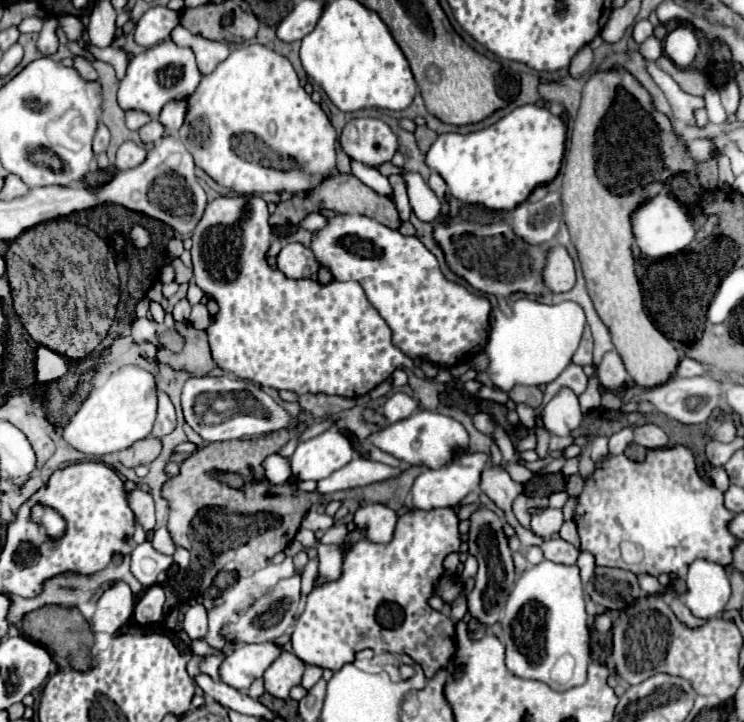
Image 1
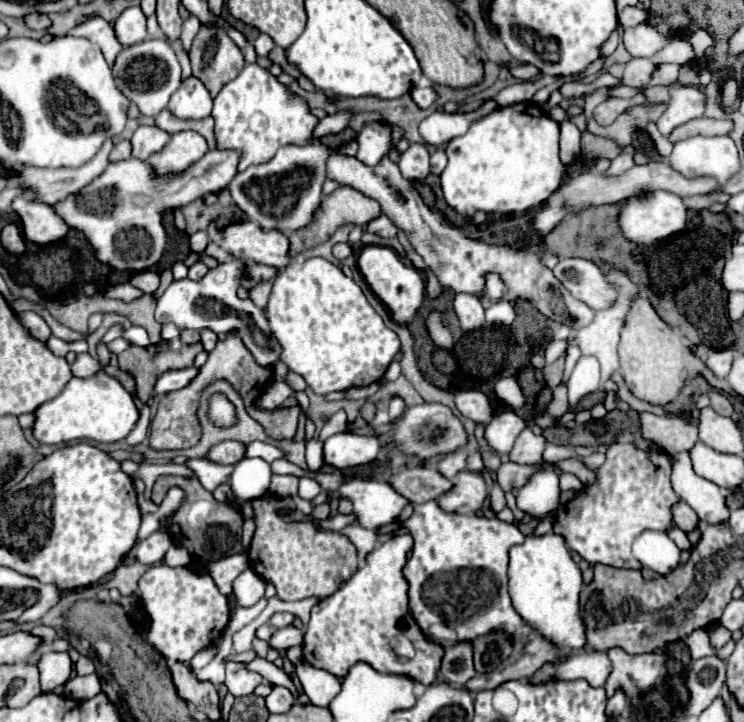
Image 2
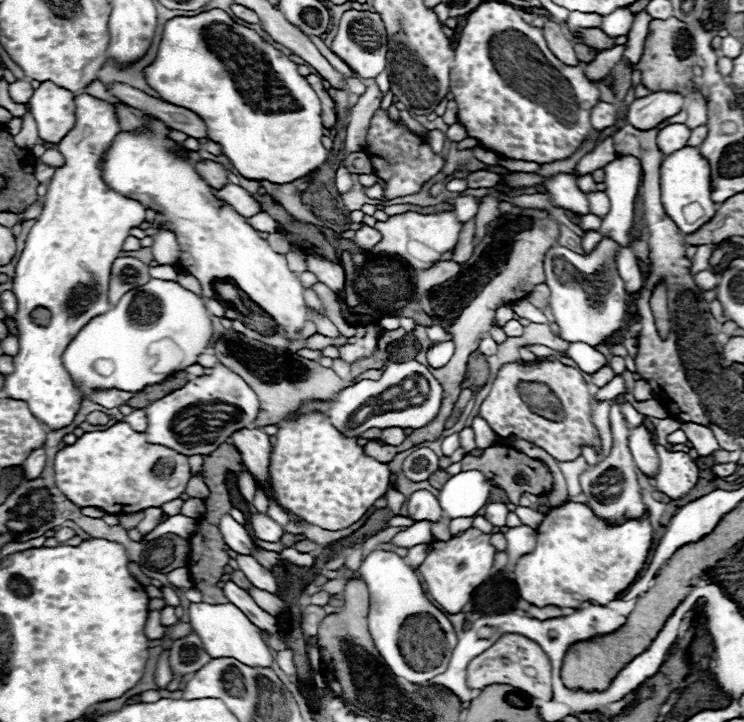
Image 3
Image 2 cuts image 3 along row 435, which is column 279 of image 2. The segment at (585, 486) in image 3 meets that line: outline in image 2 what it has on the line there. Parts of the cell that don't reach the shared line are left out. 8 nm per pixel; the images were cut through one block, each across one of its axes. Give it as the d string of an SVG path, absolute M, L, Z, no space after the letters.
M278 612L278 614L274 614L272 618L270 618L270 626L272 628L286 628L286 626L290 626L294 622L294 616L290 614L290 612Z

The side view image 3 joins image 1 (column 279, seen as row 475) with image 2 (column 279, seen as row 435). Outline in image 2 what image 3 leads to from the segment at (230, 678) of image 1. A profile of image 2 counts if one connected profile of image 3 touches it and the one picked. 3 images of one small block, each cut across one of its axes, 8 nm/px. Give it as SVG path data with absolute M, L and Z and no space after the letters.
M288 626L282 630L276 630L274 636L268 642L276 650L288 650L292 646L302 646L304 644L304 632L298 630L296 626Z

